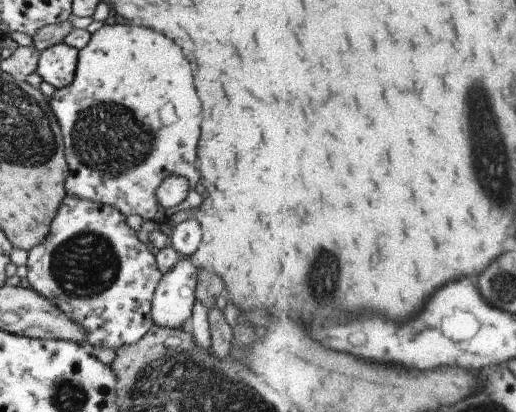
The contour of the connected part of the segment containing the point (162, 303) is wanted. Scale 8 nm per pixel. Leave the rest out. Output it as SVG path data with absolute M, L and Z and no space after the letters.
M178 255L177 264L161 274L151 301L150 317L154 325L170 329L188 327L199 272L193 260Z

